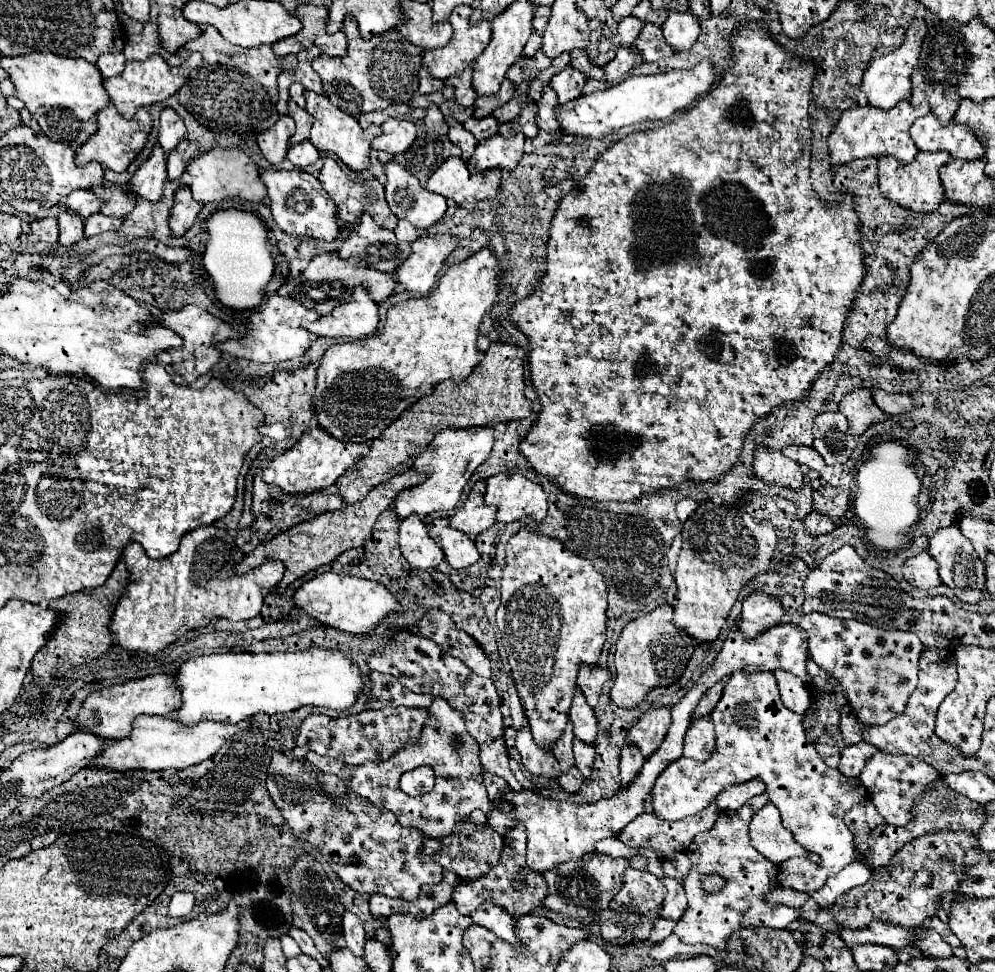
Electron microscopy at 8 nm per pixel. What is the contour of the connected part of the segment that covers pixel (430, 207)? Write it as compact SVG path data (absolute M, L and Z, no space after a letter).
M397 162L385 164L387 204L399 219L411 220L419 228L429 228L443 218L447 200L441 194L425 190L415 176L411 176Z

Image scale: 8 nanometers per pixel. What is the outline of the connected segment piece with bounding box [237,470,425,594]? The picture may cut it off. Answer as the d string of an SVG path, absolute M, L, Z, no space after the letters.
M407 470L407 472L399 474L399 476L393 476L391 480L375 486L361 502L357 502L353 506L345 506L345 508L341 508L337 512L319 514L317 518L311 518L309 522L303 522L303 524L279 534L271 542L257 546L251 554L247 554L239 562L237 574L247 574L249 570L253 570L261 562L265 562L265 558L283 562L285 574L283 574L283 580L277 584L277 594L281 594L289 584L293 584L297 578L305 576L307 572L311 572L311 570L315 570L315 568L319 568L323 564L333 562L339 554L343 554L349 548L363 546L363 542L369 538L369 534L373 530L373 524L377 522L377 516L393 504L393 500L397 498L397 494L401 490L407 490L411 486L419 486L423 480L425 480L425 476L421 472L415 472L415 470Z

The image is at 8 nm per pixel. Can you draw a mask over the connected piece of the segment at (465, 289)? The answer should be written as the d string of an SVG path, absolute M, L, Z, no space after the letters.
M483 248L467 260L451 266L429 296L419 300L405 300L391 306L383 332L327 348L317 368L317 386L311 406L317 414L317 426L341 442L369 442L379 438L403 410L407 410L419 398L429 396L439 382L461 382L467 378L483 358L483 354L477 352L479 322L497 298L501 284L499 278L501 274L493 252L489 248Z

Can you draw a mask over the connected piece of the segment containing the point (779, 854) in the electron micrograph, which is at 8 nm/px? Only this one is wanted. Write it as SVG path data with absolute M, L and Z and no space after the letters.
M767 802L761 810L757 810L749 822L749 838L751 838L751 846L763 854L767 860L771 860L775 866L783 864L789 858L795 856L807 856L811 858L811 854L807 854L807 850L803 850L803 846L799 846L793 838L781 840L781 848L779 848L779 826L781 824L781 816L779 810Z

